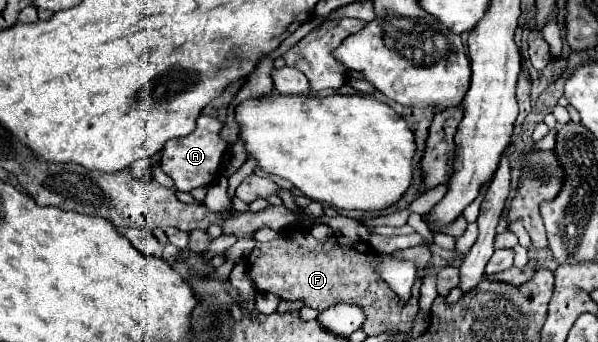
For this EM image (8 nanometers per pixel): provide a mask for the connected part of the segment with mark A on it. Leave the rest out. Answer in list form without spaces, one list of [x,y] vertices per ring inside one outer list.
[[[201,116],[197,120],[197,128],[183,138],[175,138],[171,142],[165,144],[163,148],[163,156],[161,156],[161,168],[167,176],[173,178],[177,190],[181,192],[191,192],[193,188],[199,186],[209,186],[221,172],[221,164],[225,158],[225,150],[227,150],[227,142],[219,136],[223,128],[223,122],[211,116]]]

